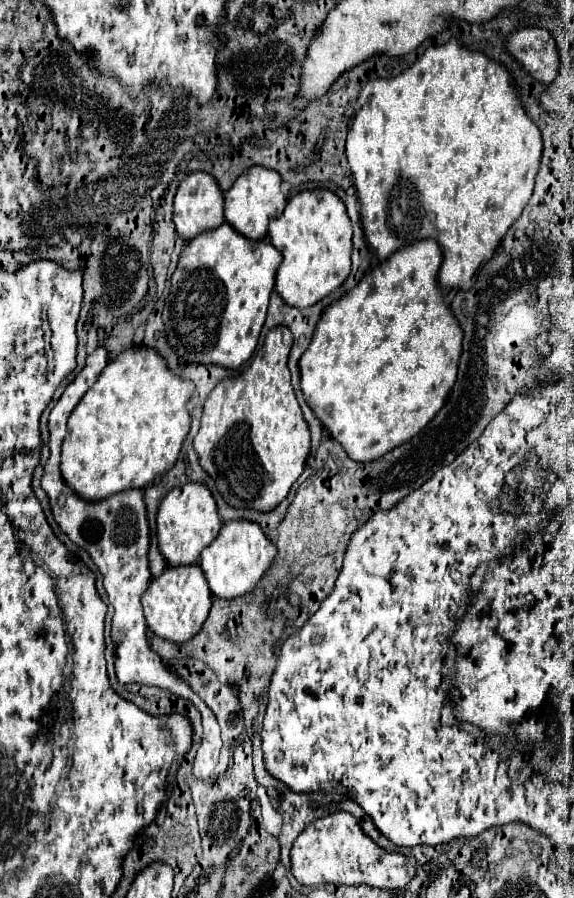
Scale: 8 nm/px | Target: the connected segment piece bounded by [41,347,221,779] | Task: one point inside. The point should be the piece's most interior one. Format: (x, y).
(115, 532)

